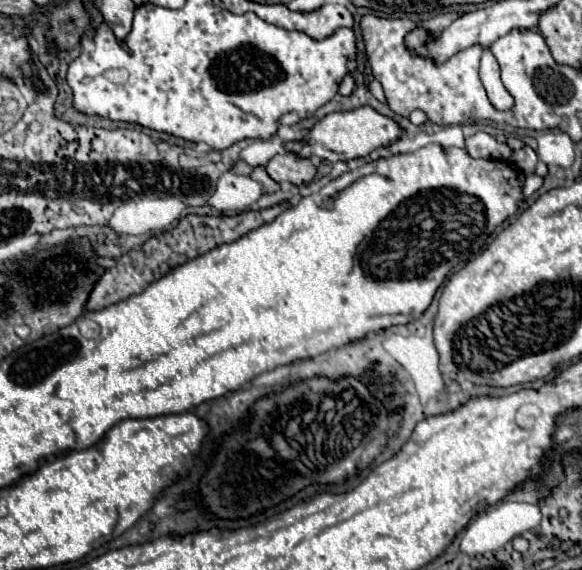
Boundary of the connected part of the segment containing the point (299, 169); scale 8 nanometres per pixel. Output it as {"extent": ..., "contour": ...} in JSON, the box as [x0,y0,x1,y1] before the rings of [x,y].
{"extent":[266,153,316,185],"contour":[[[284,153],[284,155],[272,157],[266,165],[266,171],[276,183],[288,181],[294,185],[306,185],[316,175],[314,163],[310,159],[298,157],[296,153]]]}

